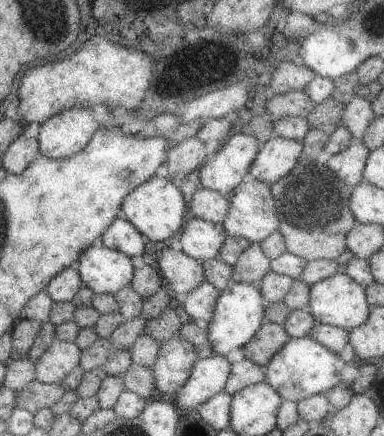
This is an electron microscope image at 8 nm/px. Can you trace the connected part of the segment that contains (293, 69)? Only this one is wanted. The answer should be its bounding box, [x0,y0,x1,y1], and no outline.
[269,62,315,94]

